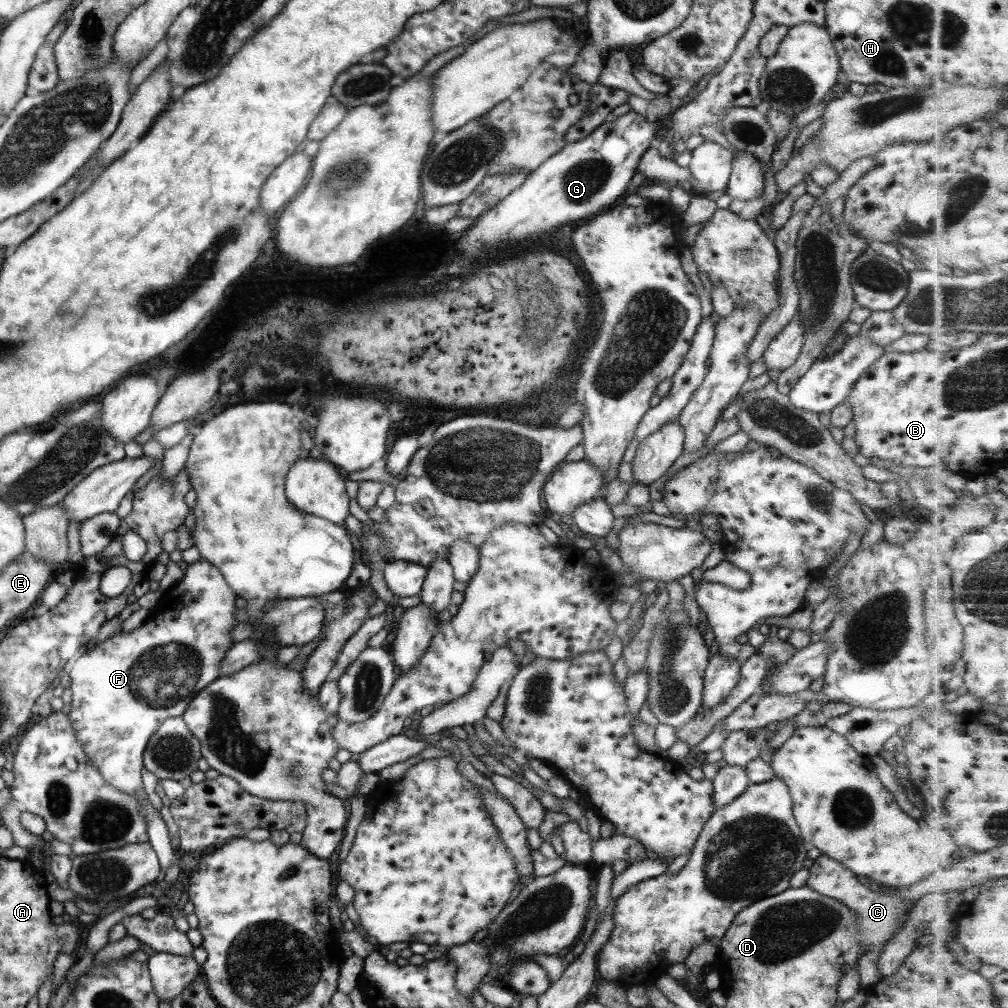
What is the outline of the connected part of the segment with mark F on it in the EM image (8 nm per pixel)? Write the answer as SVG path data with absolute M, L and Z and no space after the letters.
M205 559L190 562L186 565L186 569L182 573L182 577L172 587L163 591L158 603L150 610L149 617L147 617L146 621L139 626L139 628L126 633L121 632L114 634L112 637L107 638L106 641L98 642L92 650L89 650L89 652L85 651L83 656L79 655L79 658L75 660L75 664L73 664L73 668L71 668L71 672L69 672L68 675L71 676L70 689L72 695L70 709L66 715L69 717L70 723L72 724L76 741L80 744L80 747L83 749L83 752L86 754L89 762L100 771L103 780L107 784L115 787L121 793L133 795L138 800L139 813L143 813L145 824L147 824L147 843L155 852L160 869L164 871L169 865L172 865L172 863L176 861L175 854L177 852L172 850L167 827L165 826L161 816L159 816L158 812L153 809L151 803L147 800L147 796L143 790L143 785L141 784L143 751L145 750L149 737L157 730L157 728L159 728L159 725L167 716L180 717L181 714L183 714L183 711L187 708L188 702L191 702L191 699L195 698L195 695L204 686L207 686L210 682L213 682L220 676L220 662L223 660L227 650L229 650L230 646L234 643L229 631L237 625L237 620L235 620L235 598L236 594L227 586L223 575L210 562L207 562Z

